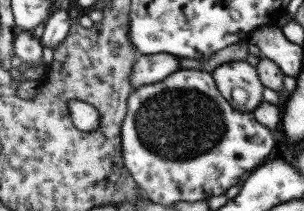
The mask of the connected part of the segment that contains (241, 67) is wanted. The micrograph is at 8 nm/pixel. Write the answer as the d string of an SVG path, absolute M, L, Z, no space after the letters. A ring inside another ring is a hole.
M237 60L225 62L210 72L214 79L214 84L218 92L230 103L237 111L250 112L261 101L261 85L255 67L248 65L246 61ZM233 89L245 89L247 101L243 105L236 105L231 100Z

